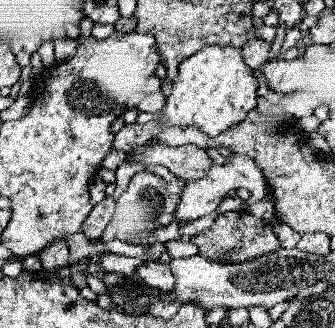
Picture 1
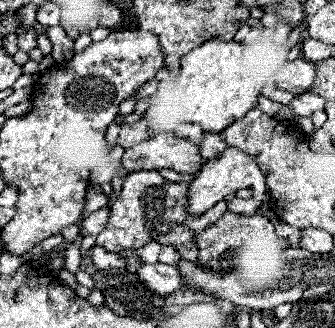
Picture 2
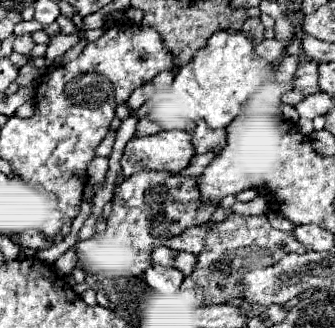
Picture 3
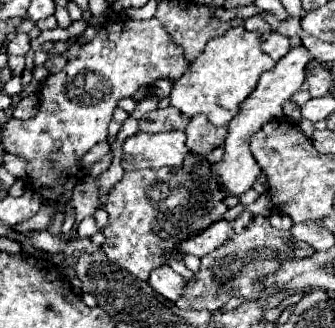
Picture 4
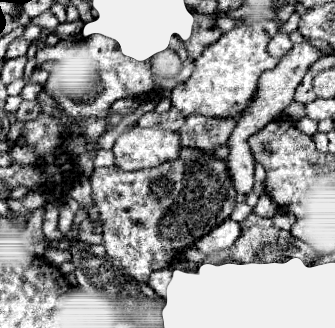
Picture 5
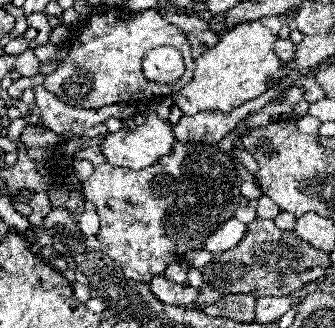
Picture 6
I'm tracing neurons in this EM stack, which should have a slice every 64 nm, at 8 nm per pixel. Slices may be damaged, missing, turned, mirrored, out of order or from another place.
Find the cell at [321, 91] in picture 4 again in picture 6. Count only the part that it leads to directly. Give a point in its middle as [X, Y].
[334, 80]

